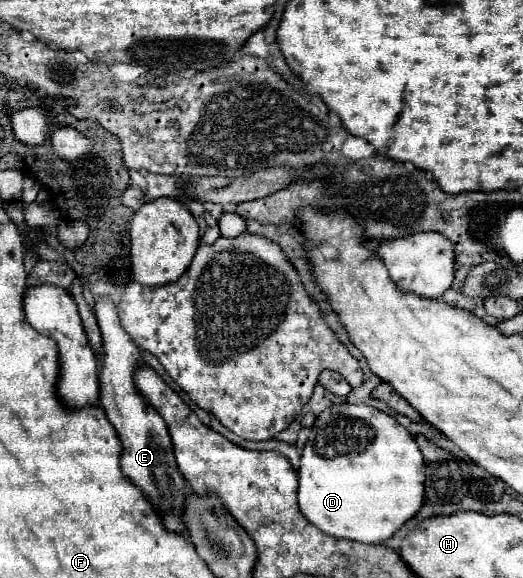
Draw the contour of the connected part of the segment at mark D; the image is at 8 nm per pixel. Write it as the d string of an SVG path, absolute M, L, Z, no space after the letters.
M337 404L317 416L299 466L299 508L311 524L335 538L385 544L423 506L425 468L415 438L393 416L373 406Z

